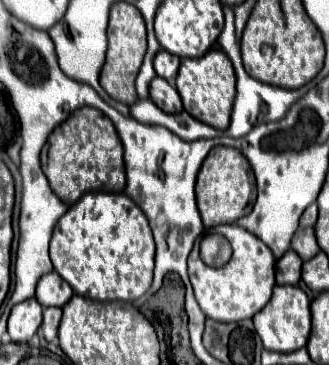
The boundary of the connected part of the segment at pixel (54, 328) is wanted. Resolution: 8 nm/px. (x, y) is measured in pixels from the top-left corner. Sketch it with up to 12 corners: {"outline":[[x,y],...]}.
{"outline":[[44,308],[42,332],[48,342],[58,334],[62,310]]}

